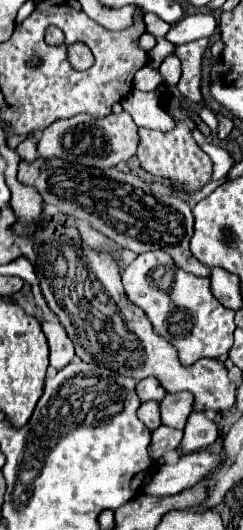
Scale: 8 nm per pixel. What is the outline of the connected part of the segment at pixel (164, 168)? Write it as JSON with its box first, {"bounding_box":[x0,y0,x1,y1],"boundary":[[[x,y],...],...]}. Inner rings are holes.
{"bounding_box":[136,98,212,190],"boundary":[[[172,98],[172,102],[166,104],[166,110],[180,120],[180,124],[172,132],[158,132],[158,130],[146,130],[146,128],[138,130],[140,144],[138,144],[136,156],[144,170],[148,170],[156,176],[166,176],[172,180],[172,184],[182,186],[186,190],[198,190],[210,180],[212,162],[210,162],[208,154],[204,154],[200,150],[200,146],[194,142],[194,138],[190,136],[190,128],[194,128],[194,120],[190,116],[182,114],[180,108],[182,106],[180,106],[178,98]]]}

